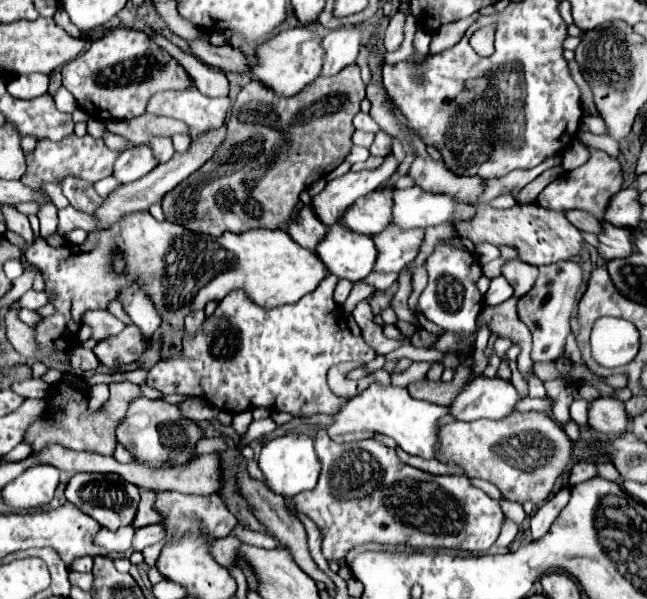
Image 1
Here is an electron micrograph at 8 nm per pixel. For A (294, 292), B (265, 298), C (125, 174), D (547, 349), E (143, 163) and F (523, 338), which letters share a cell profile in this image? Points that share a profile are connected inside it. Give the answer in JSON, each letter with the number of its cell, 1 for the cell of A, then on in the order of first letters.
{"A":1,"B":1,"C":2,"D":3,"E":2,"F":4}

